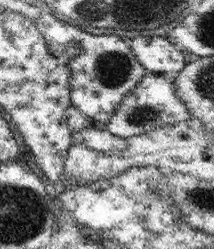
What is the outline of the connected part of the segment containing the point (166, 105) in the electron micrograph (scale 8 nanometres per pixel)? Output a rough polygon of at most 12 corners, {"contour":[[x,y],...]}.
{"contour":[[144,70],[105,124],[126,139],[191,117],[173,78]]}

